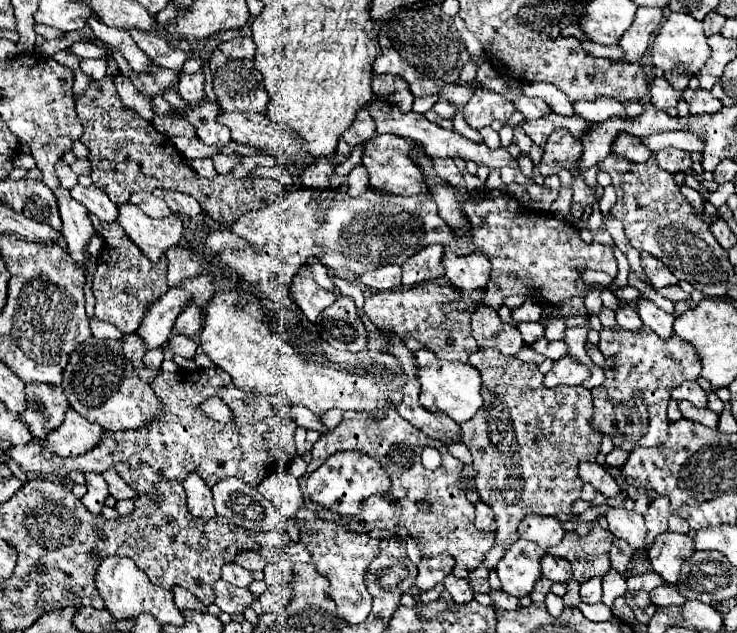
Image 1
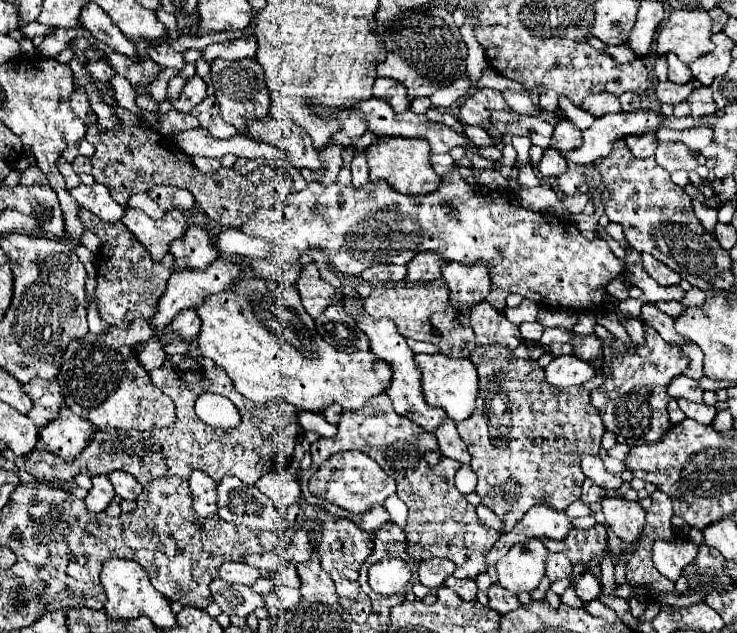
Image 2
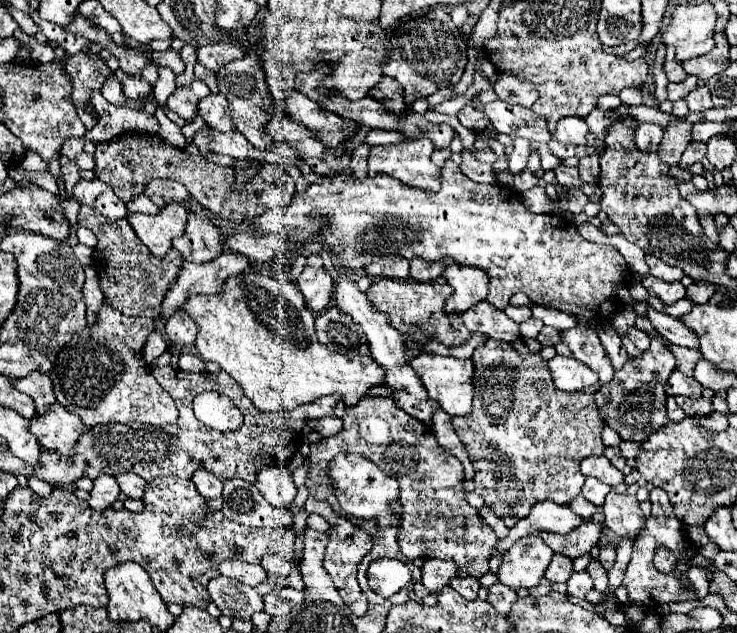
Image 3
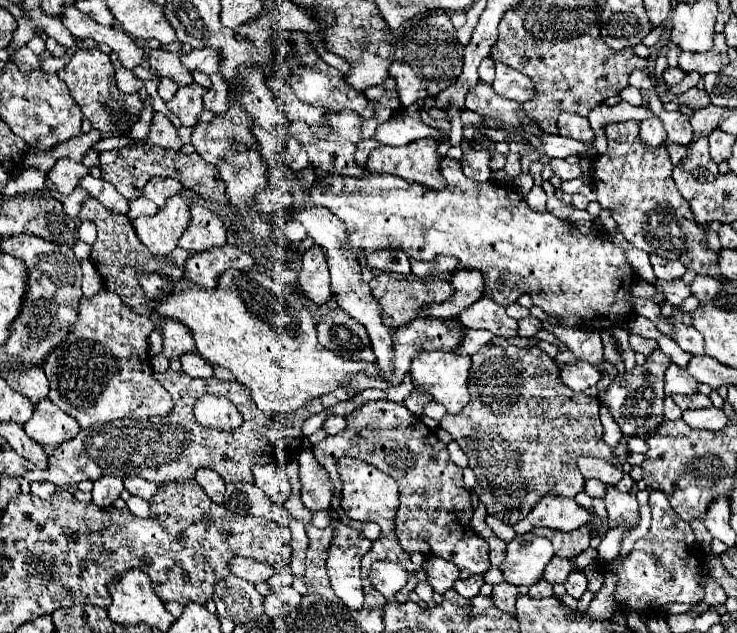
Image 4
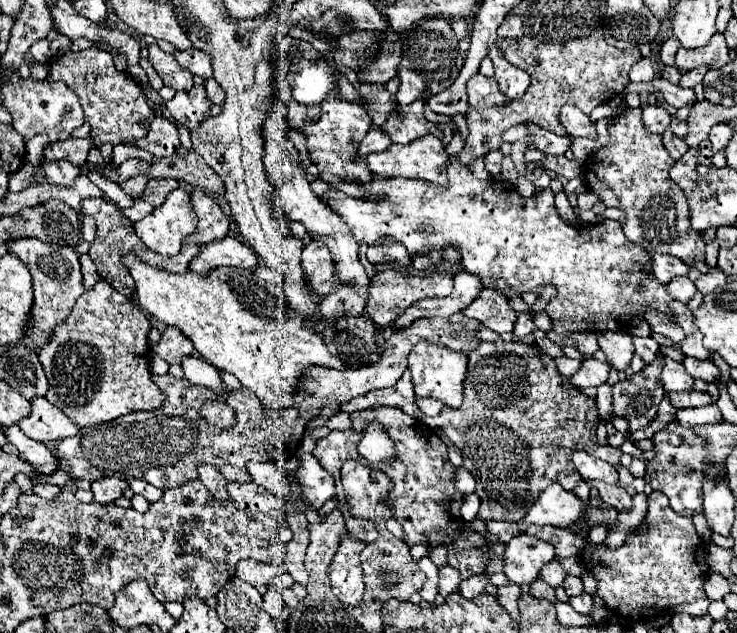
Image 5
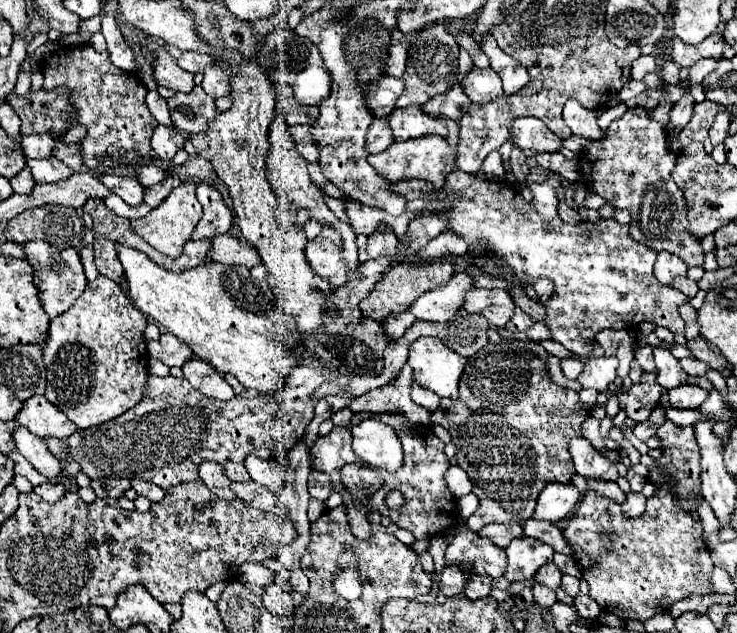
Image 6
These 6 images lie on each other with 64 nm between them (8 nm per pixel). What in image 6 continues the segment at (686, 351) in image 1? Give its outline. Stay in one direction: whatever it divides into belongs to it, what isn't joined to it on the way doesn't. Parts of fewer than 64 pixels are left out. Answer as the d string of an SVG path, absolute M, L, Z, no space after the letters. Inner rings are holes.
M642 374L642 382L638 386L632 386L628 392L622 392L618 388L618 398L620 398L620 406L626 410L626 414L636 422L644 422L652 408L658 404L660 400L660 392L662 388L656 384L656 374Z

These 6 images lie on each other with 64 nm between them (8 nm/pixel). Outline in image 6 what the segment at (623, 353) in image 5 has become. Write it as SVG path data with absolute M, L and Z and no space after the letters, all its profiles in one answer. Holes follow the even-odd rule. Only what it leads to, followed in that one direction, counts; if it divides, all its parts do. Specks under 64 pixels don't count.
M602 330L594 336L594 340L606 350L608 356L616 356L620 360L617 376L626 378L630 371L630 362L634 358L632 342L636 340L636 334L626 330Z

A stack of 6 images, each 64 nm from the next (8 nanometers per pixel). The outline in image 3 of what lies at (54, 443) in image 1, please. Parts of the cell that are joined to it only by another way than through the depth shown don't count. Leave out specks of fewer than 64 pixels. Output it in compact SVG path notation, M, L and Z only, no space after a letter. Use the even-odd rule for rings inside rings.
M52 404L44 414L38 414L30 420L28 430L44 448L68 456L72 454L80 434L86 432L86 426L76 414L64 410L60 404Z

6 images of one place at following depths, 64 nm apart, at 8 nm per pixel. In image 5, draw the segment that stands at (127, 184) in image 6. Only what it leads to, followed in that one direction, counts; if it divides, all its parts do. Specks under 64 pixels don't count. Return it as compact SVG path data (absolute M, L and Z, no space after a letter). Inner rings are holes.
M90 172L90 174L88 174L88 178L90 178L92 182L96 182L96 184L98 184L98 188L104 192L104 198L114 200L118 206L128 208L128 206L132 206L132 204L136 202L136 198L132 198L130 194L126 194L126 192L124 192L124 188L122 188L118 182L114 182L114 180L106 178L106 176L100 176L98 172Z

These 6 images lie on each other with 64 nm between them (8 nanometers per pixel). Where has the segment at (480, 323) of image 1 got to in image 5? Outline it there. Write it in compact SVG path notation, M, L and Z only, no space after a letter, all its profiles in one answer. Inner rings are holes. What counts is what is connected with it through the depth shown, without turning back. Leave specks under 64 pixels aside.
M482 288L474 302L462 314L480 320L486 328L498 334L512 332L512 324L516 322L516 312L512 310L510 300L502 292L490 288Z

